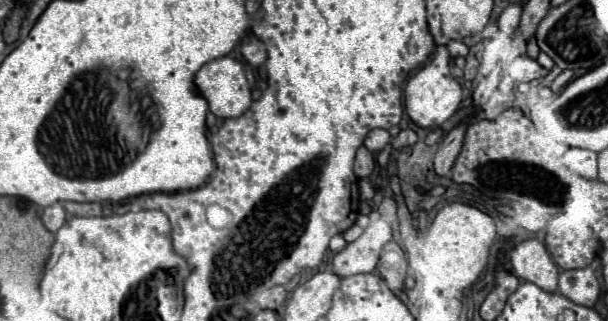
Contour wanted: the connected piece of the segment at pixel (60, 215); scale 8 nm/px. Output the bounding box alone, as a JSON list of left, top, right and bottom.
[42,203,66,233]

